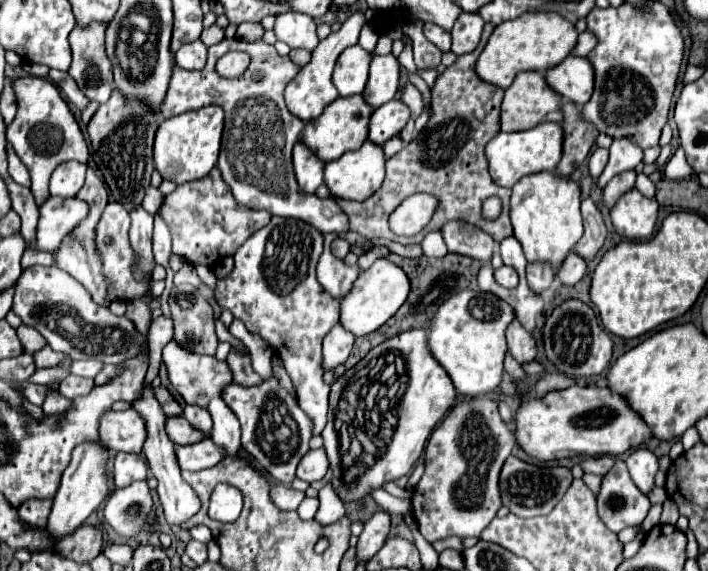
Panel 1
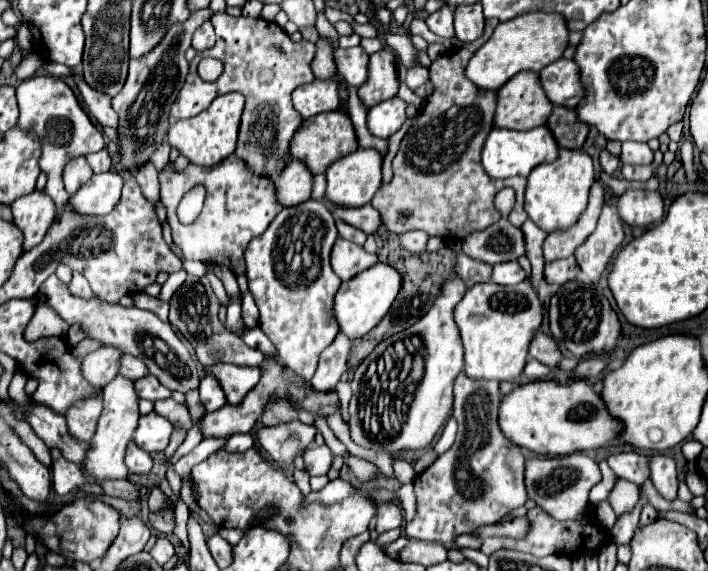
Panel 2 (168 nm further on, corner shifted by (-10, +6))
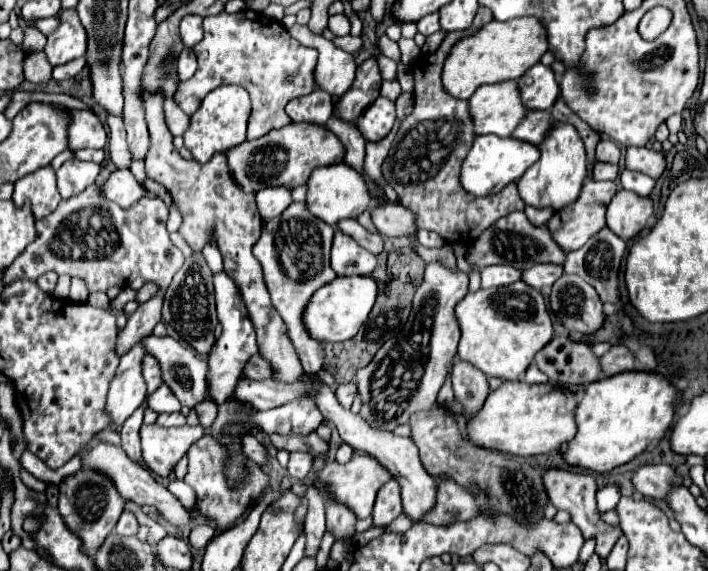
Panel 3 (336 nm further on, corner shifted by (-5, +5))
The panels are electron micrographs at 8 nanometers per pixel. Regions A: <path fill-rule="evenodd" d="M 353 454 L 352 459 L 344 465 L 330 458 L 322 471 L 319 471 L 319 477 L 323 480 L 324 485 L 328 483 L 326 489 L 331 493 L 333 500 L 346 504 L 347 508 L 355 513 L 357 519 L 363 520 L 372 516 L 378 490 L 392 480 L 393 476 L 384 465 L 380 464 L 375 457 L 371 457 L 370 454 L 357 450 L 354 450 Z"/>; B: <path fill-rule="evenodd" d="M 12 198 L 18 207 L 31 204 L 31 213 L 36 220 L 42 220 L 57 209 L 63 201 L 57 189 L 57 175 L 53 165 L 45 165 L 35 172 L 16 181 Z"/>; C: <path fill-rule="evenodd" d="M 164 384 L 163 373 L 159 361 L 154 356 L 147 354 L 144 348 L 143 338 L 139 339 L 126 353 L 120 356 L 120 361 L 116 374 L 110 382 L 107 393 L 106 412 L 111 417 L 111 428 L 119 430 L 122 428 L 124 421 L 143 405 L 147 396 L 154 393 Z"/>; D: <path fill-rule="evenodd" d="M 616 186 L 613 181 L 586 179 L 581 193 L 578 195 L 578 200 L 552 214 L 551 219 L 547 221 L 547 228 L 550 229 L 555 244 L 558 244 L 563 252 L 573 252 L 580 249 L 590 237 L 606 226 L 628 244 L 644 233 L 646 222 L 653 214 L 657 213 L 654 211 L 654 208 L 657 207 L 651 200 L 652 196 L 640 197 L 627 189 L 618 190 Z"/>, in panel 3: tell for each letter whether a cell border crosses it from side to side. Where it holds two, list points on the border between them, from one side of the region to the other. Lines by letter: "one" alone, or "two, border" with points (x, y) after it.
A: one
B: one
C: two, border (147, 354), (142, 358), (141, 372), (148, 394)
D: two, border (619, 190), (607, 205), (605, 213), (606, 225)

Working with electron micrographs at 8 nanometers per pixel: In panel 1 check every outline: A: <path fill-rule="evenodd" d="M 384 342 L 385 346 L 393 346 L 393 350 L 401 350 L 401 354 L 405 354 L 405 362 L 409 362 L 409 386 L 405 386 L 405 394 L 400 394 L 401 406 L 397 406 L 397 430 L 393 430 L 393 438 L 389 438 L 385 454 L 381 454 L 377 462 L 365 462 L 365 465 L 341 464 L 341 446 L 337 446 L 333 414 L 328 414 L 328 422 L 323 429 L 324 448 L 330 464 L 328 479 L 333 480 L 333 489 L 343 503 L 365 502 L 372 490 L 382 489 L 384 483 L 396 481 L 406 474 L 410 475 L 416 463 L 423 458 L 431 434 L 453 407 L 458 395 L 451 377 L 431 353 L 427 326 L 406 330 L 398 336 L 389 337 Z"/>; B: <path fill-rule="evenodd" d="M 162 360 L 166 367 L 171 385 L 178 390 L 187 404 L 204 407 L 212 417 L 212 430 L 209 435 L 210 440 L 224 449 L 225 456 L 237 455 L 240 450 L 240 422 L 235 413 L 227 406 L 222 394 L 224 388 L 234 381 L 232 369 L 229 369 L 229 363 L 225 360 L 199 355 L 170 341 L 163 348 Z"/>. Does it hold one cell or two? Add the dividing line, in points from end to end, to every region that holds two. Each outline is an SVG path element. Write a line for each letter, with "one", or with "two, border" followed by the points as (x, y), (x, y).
A: one
B: one

